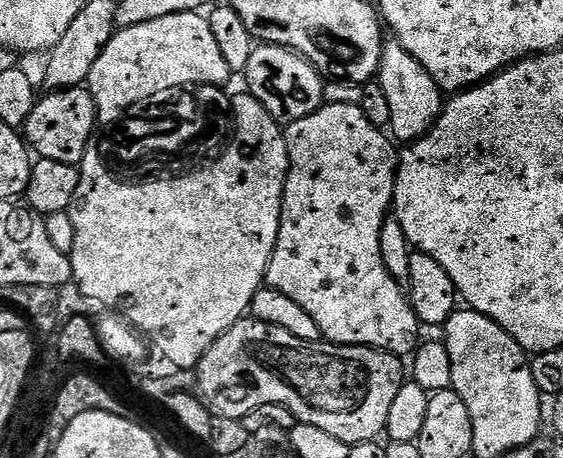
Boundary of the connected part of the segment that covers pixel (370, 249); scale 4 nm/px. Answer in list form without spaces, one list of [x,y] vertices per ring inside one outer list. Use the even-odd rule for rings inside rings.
[[[323,102],[321,109],[316,113],[289,124],[285,128],[284,134],[288,145],[290,168],[286,178],[286,188],[282,194],[280,233],[266,270],[265,286],[284,293],[284,297],[292,297],[292,301],[296,301],[296,305],[300,305],[300,309],[304,309],[304,313],[308,313],[308,317],[312,317],[312,321],[316,321],[316,325],[320,325],[320,333],[325,342],[338,343],[342,347],[375,347],[377,351],[387,351],[399,357],[413,356],[420,342],[418,315],[414,312],[414,306],[410,303],[403,284],[398,283],[392,277],[392,273],[388,273],[380,249],[380,233],[392,211],[394,186],[400,162],[400,151],[395,140],[383,128],[372,125],[372,121],[368,121],[368,117],[364,117],[361,106],[336,105],[327,102]]]

